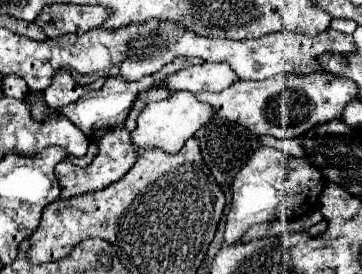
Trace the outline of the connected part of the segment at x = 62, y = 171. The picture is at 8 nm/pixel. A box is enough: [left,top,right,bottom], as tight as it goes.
[55,126,137,200]

